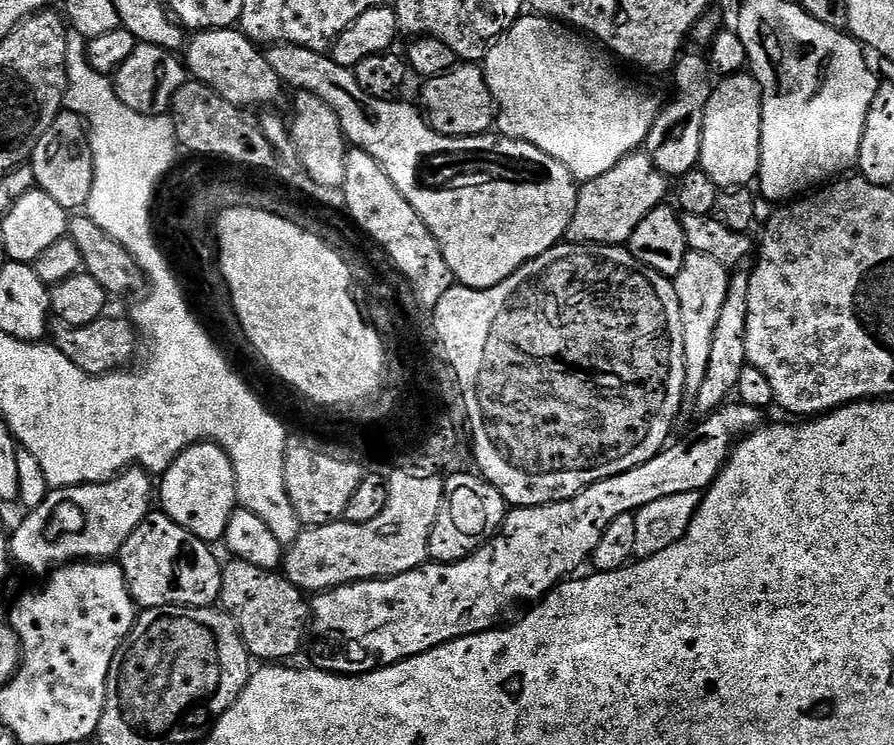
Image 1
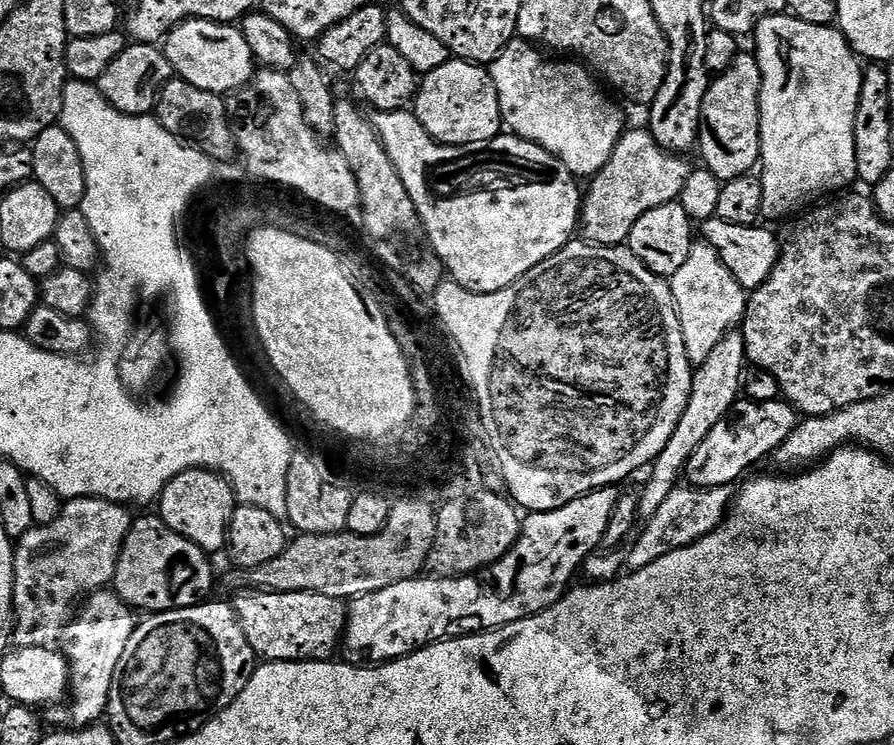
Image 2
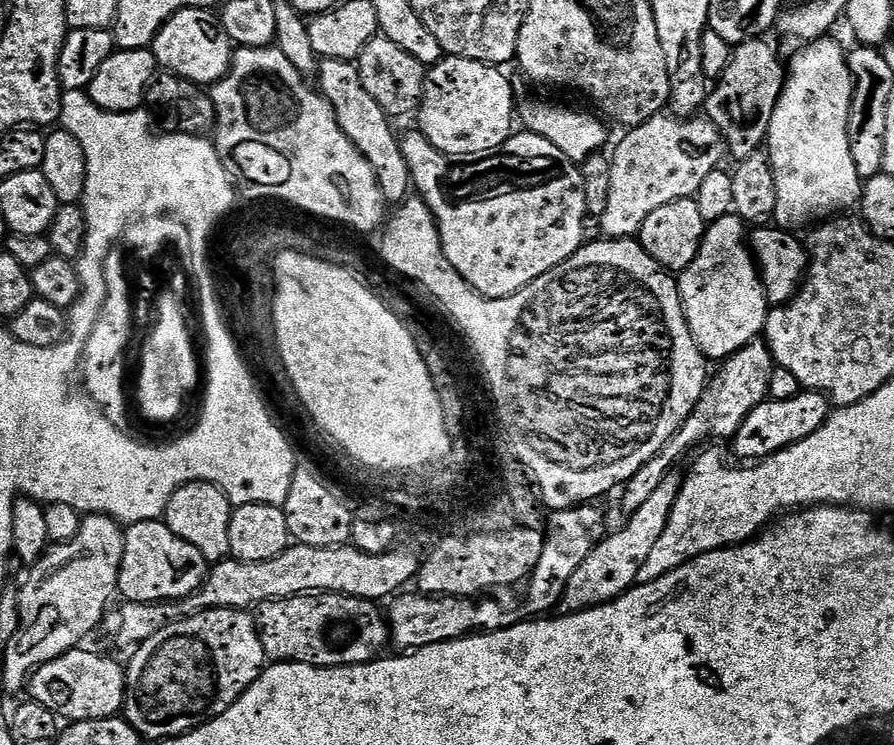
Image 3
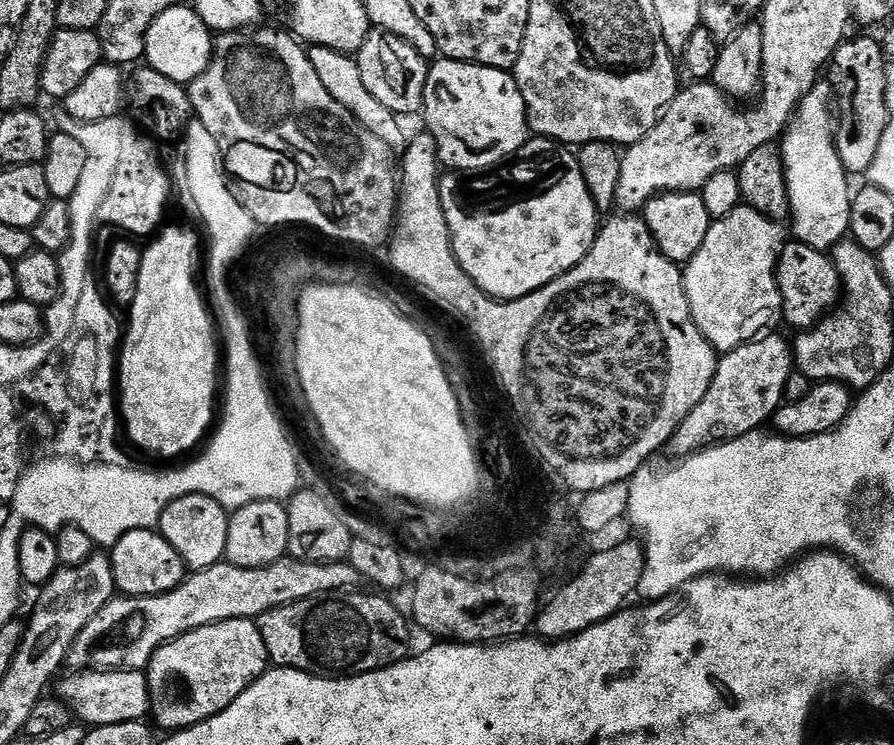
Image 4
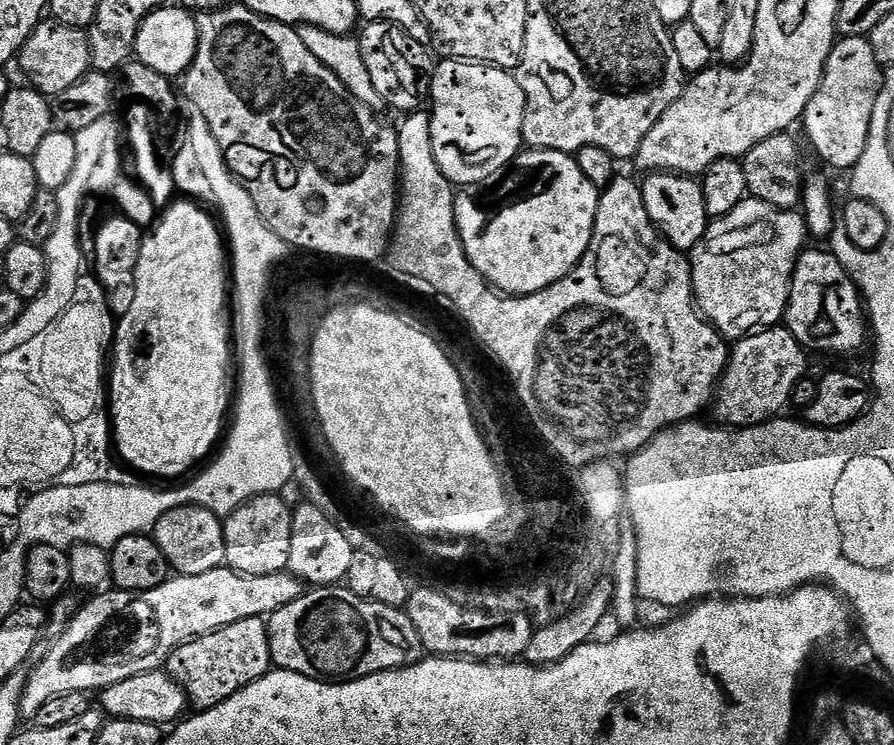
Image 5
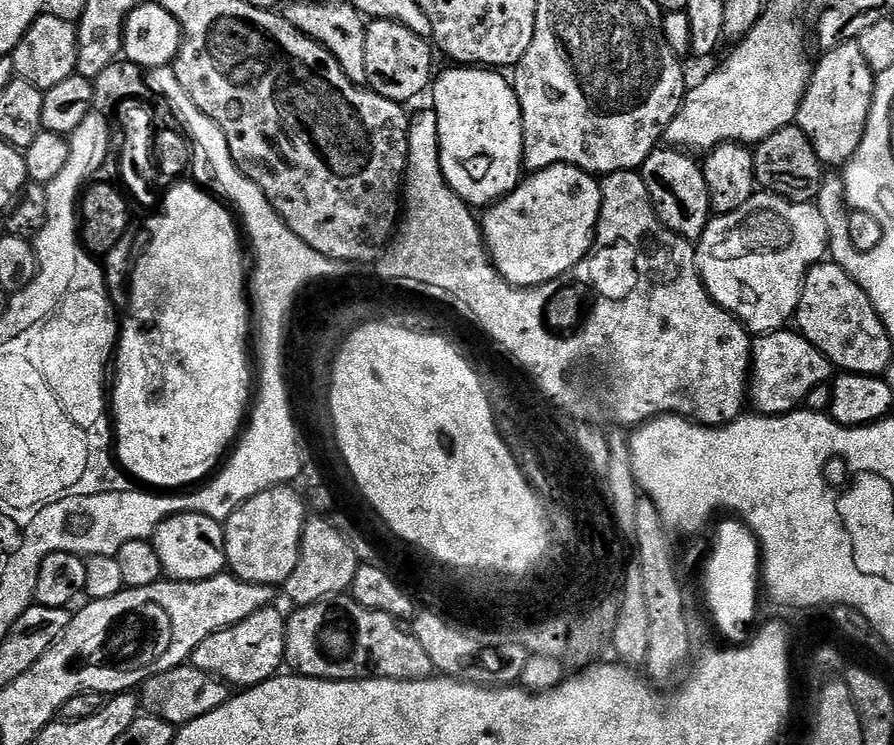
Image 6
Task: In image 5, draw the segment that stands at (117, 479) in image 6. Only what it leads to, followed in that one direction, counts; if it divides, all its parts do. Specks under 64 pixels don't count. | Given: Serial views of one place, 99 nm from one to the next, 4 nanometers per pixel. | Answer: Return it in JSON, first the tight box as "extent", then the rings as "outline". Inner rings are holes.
{"extent":[86,374,168,496],"outline":[[[105,374],[105,376],[100,380],[100,388],[102,388],[102,410],[101,412],[96,412],[94,416],[90,416],[86,423],[86,429],[88,429],[88,476],[86,476],[86,482],[90,487],[113,487],[117,488],[120,491],[122,489],[127,488],[127,490],[138,490],[139,492],[151,492],[155,496],[162,496],[165,492],[168,490],[168,478],[165,474],[162,472],[154,472],[154,471],[149,471],[147,468],[141,468],[139,464],[133,463],[132,460],[128,459],[128,456],[124,455],[124,451],[122,447],[120,447],[120,433],[119,429],[117,427],[117,421],[116,421],[116,380],[112,375],[110,374]]]}

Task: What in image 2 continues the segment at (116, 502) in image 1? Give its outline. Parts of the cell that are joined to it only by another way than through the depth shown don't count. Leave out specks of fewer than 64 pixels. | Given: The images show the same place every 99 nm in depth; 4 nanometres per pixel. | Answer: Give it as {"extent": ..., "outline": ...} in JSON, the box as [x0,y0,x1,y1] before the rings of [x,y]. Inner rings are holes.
{"extent":[14,500,134,648],"outline":[[[70,500],[60,509],[60,516],[53,524],[31,528],[16,544],[16,591],[14,612],[20,616],[20,625],[15,625],[14,640],[26,648],[47,648],[65,635],[74,619],[72,607],[79,596],[87,597],[93,590],[104,590],[115,581],[116,567],[120,565],[120,552],[134,523],[129,509],[113,500]],[[48,543],[56,544],[48,549]],[[40,556],[40,557],[39,557]],[[37,559],[37,560],[36,560]],[[92,588],[92,589],[91,589]],[[89,591],[89,592],[88,592]],[[88,592],[88,593],[87,593]]]}

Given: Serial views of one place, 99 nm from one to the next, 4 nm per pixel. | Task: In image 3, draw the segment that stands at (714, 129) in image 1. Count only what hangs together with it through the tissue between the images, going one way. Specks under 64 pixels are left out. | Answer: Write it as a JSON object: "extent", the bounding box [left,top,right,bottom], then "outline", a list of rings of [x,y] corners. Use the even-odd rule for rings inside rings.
{"extent":[706,38,786,158],"outline":[[[759,38],[735,45],[732,60],[726,66],[724,75],[719,77],[720,84],[708,93],[706,105],[707,119],[714,122],[720,131],[727,151],[736,158],[753,156],[765,147],[768,127],[784,88],[786,68],[780,64],[780,56],[767,44],[767,39]]]}

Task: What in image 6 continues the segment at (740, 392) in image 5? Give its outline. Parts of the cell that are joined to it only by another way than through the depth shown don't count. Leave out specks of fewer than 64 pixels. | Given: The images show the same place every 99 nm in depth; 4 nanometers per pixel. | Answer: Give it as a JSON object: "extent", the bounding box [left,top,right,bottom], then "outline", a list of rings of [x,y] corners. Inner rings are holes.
{"extent":[748,330,834,416],"outline":[[[777,330],[757,335],[752,342],[748,391],[750,404],[762,416],[784,416],[807,401],[810,390],[833,379],[834,366],[799,331]]]}

